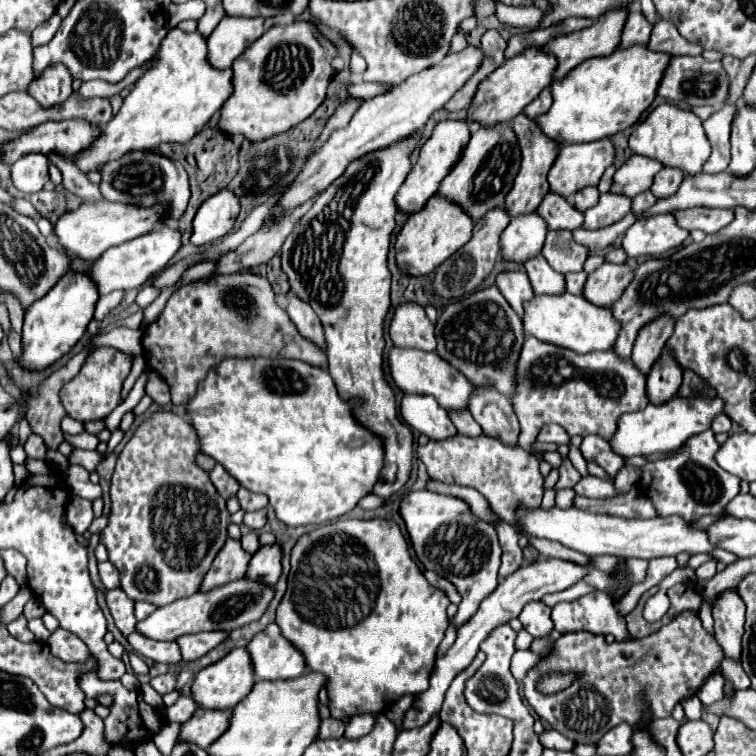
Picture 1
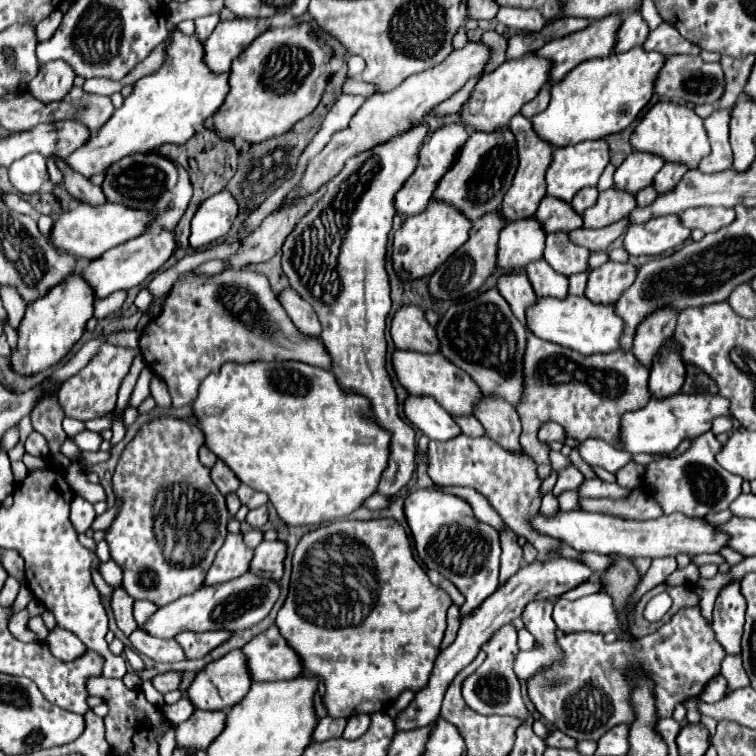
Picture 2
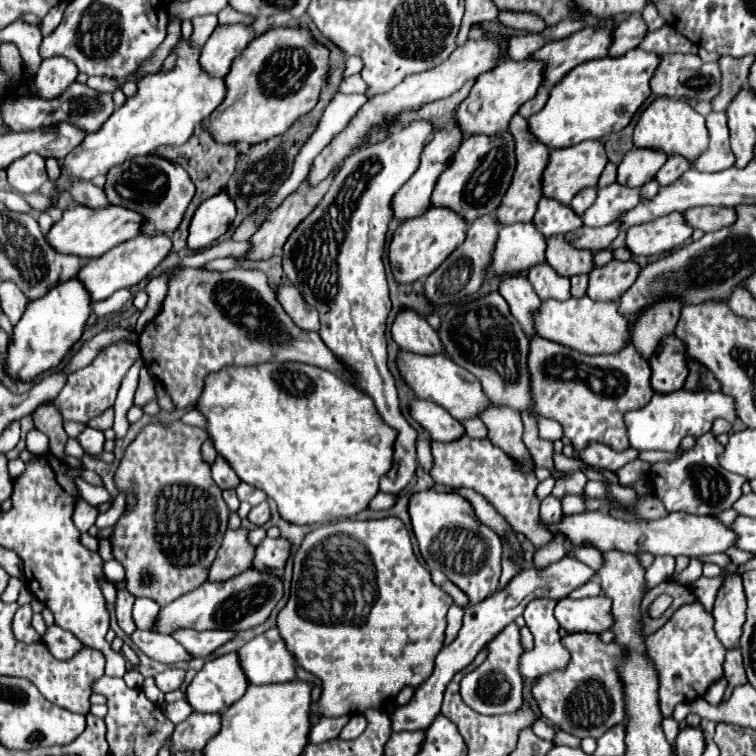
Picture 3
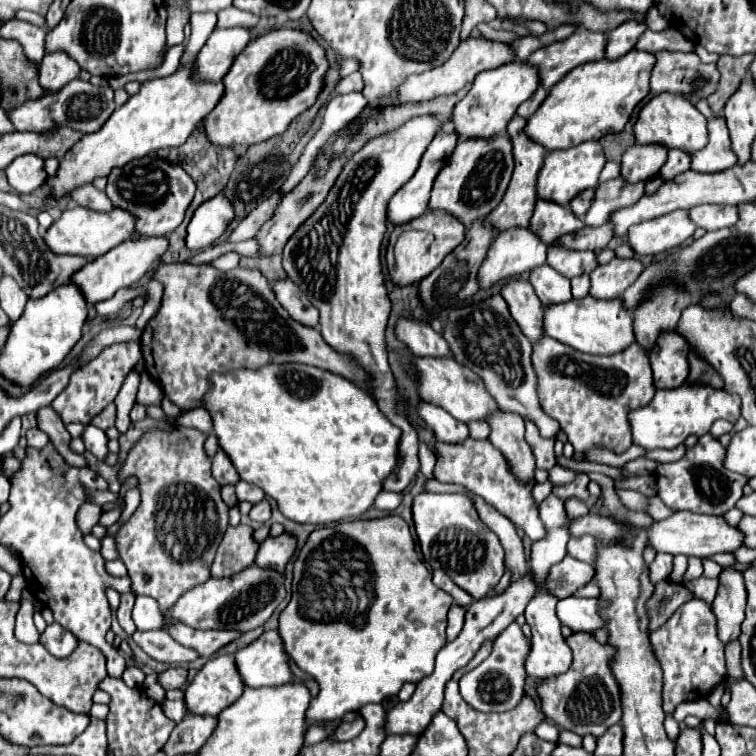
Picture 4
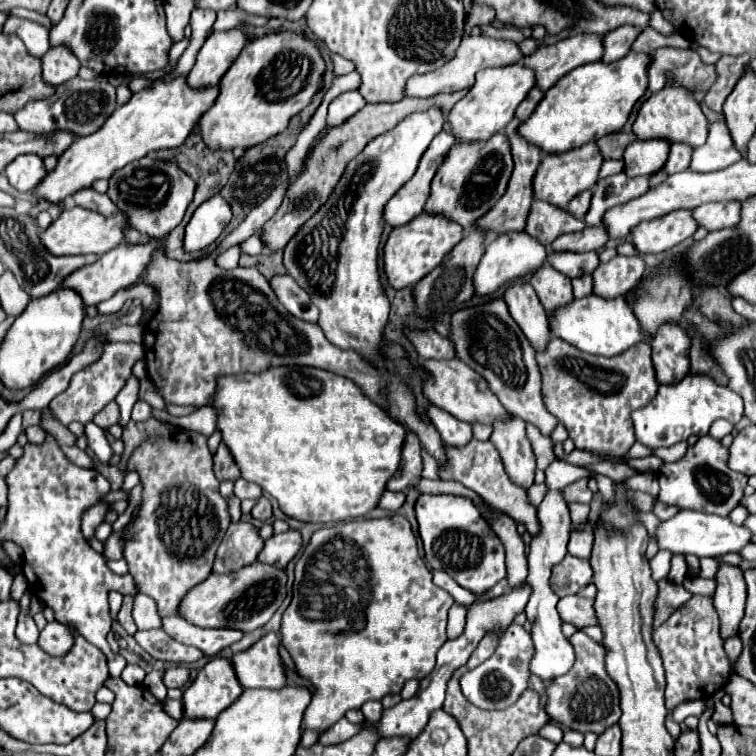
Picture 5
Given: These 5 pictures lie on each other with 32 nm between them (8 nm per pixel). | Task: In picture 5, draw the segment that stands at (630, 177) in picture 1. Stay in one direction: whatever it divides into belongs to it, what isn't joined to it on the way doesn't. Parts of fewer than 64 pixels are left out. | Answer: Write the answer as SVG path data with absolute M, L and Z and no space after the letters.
M636 140L628 144L624 152L624 172L628 176L654 174L664 168L668 160L672 144L664 144L664 140Z

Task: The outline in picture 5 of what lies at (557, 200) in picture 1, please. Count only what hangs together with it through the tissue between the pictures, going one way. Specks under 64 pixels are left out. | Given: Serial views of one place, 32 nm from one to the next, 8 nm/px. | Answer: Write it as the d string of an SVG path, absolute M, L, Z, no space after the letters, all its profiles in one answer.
M534 200L528 220L526 220L526 232L540 240L544 246L552 244L556 236L568 234L568 232L580 232L580 228L586 228L584 220L578 220L564 212L562 208L556 208L552 204L546 204L542 200Z

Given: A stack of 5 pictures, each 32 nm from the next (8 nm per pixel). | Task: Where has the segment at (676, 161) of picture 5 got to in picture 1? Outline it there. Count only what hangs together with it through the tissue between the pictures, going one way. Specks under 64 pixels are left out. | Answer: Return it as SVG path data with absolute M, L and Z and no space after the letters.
M662 168L656 176L654 176L654 184L652 184L652 192L656 198L666 198L672 196L680 182L684 178L684 172L680 172L680 168Z

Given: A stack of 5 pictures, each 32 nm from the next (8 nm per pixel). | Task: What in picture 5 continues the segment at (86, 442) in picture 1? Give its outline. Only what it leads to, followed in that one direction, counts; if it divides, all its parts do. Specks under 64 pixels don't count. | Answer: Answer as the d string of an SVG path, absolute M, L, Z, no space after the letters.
M90 422L90 424L86 426L86 436L88 436L88 446L94 450L94 454L98 456L98 460L102 460L104 464L110 464L114 452L112 452L112 448L110 448L110 444L108 444L108 440L106 440L102 428L96 426L94 422Z

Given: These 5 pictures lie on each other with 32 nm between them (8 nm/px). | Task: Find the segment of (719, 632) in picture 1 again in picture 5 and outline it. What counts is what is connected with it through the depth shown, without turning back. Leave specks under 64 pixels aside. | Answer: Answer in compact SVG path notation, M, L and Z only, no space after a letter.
M718 564L718 572L714 576L716 592L714 604L720 616L722 638L728 638L738 632L738 624L744 616L744 602L746 602L746 584L742 570L732 564Z

